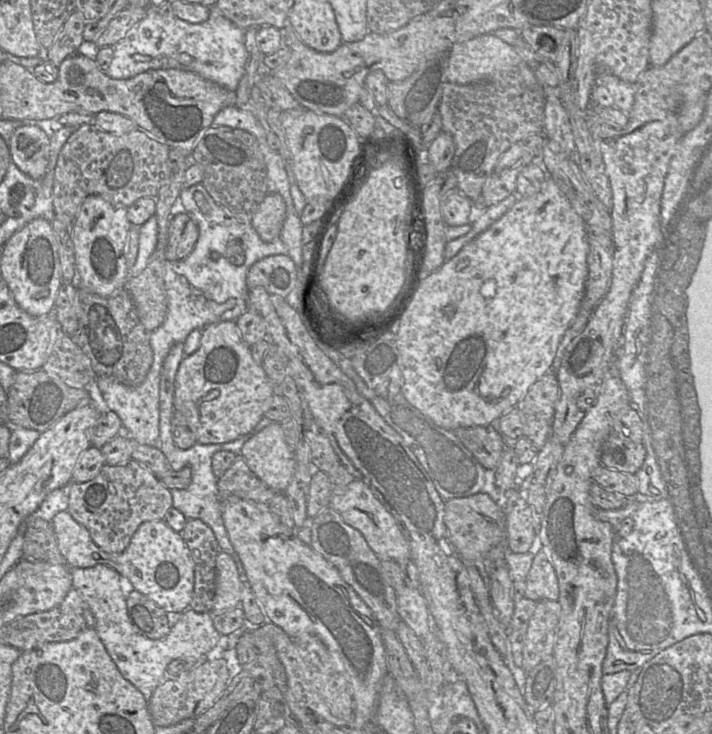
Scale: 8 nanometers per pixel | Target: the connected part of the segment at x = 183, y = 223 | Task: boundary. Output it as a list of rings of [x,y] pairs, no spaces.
[[[174,212],[169,221],[166,259],[177,261],[186,258],[193,251],[198,237],[195,221],[186,212]]]

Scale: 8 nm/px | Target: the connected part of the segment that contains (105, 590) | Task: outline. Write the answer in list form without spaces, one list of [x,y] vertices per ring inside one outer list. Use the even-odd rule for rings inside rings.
[[[105,564],[92,567],[70,567],[73,588],[80,594],[85,605],[95,617],[95,630],[109,656],[122,676],[131,682],[149,702],[152,693],[166,678],[166,668],[174,659],[183,659],[197,665],[214,655],[213,650],[221,634],[213,625],[210,613],[198,613],[186,609],[179,620],[169,628],[166,637],[149,639],[134,631],[127,613],[126,599],[120,587],[120,574]]]

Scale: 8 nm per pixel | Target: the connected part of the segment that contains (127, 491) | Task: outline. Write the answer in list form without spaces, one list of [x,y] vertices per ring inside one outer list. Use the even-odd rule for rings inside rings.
[[[131,459],[124,465],[105,463],[92,480],[73,482],[67,510],[89,531],[98,547],[108,553],[120,553],[143,522],[163,520],[171,506],[171,491],[148,468]]]

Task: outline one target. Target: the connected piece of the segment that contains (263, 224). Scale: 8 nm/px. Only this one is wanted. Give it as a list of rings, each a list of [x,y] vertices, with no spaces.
[[[268,193],[254,213],[251,223],[264,242],[272,242],[280,237],[285,216],[283,197],[278,193]]]

